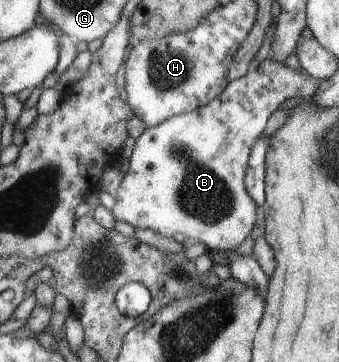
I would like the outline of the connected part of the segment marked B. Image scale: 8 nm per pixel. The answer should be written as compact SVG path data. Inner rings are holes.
M254 55L248 73L230 82L221 95L214 97L209 104L190 113L171 117L160 125L148 126L136 138L132 155L127 160L128 171L116 195L113 195L116 204L111 210L117 221L128 221L136 230L152 229L166 236L182 233L186 238L205 243L210 253L235 250L251 236L257 221L258 205L245 186L250 149L253 149L254 141L264 131L268 117L280 107L282 101L292 97L312 97L318 83L321 81L304 71L279 65L270 57L258 61L258 55Z

